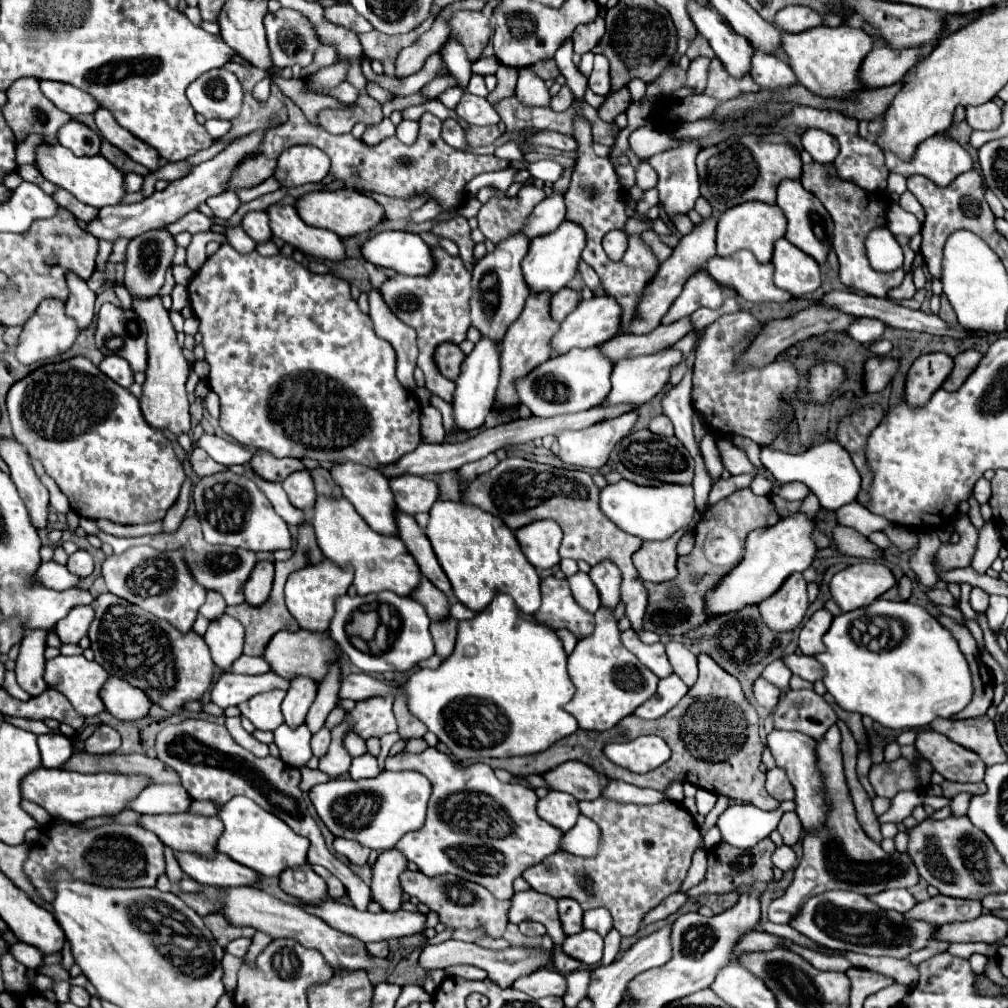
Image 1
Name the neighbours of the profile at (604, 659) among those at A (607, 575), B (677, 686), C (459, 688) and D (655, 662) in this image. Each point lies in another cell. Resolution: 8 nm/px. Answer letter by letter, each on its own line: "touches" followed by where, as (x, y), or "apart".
A: touches (608, 607)
B: touches (649, 698)
C: touches (573, 694)
D: touches (637, 657)

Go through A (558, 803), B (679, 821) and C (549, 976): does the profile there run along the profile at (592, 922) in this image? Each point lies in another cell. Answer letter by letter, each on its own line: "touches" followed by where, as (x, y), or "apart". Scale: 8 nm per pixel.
A: apart
B: touches (605, 909)
C: apart

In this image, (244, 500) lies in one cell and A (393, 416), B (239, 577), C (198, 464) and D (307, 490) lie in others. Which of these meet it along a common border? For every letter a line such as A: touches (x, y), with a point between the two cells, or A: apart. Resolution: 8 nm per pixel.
A: apart
B: touches (220, 544)
C: touches (215, 473)
D: touches (290, 501)

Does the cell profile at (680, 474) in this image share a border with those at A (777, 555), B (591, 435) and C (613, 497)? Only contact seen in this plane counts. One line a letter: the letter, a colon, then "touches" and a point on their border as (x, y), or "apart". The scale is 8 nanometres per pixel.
A: apart
B: touches (622, 439)
C: touches (676, 483)

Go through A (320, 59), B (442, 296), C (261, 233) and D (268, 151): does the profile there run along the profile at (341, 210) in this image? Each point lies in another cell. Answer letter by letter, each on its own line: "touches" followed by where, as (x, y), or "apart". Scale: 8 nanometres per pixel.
A: apart
B: apart
C: apart
D: touches (356, 190)

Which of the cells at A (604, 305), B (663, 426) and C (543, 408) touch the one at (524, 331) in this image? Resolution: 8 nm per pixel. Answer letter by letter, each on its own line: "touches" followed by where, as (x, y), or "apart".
A: touches (551, 338)
B: apart
C: touches (526, 375)

